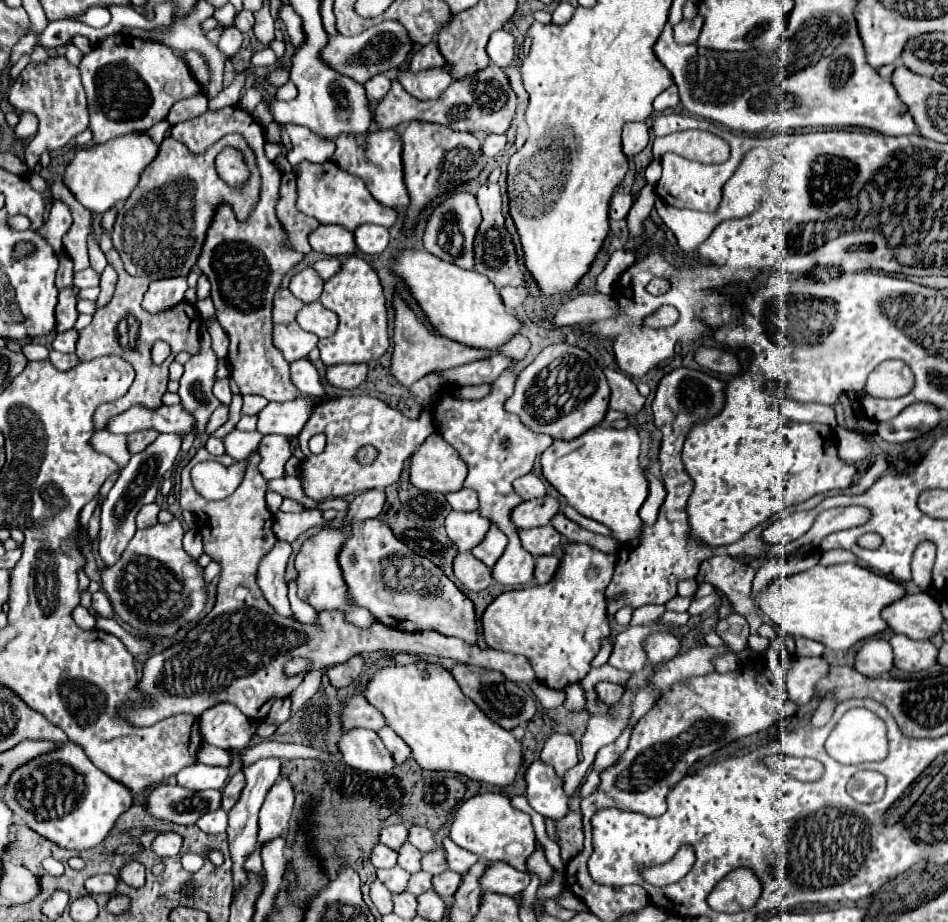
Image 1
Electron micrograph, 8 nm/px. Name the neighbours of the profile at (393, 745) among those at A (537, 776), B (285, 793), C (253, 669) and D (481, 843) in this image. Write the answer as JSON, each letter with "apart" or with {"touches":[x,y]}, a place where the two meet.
{"A":"apart","B":"apart","C":"apart","D":"apart"}

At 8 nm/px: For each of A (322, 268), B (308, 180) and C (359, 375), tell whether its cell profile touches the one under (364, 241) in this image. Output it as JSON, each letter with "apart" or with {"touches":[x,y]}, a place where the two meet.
{"A":"apart","B":{"touches":[370,223]},"C":"apart"}

